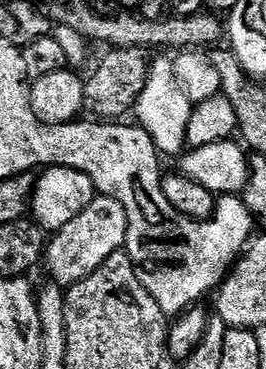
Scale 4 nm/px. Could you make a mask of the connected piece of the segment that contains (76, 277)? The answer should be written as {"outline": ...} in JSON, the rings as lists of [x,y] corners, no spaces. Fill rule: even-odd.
{"outline":[[[96,195],[72,223],[57,230],[49,238],[44,250],[44,266],[50,272],[49,280],[55,285],[69,287],[82,281],[89,273],[95,273],[108,259],[108,255],[119,252],[126,244],[128,231],[128,215],[124,207],[111,197]]]}

